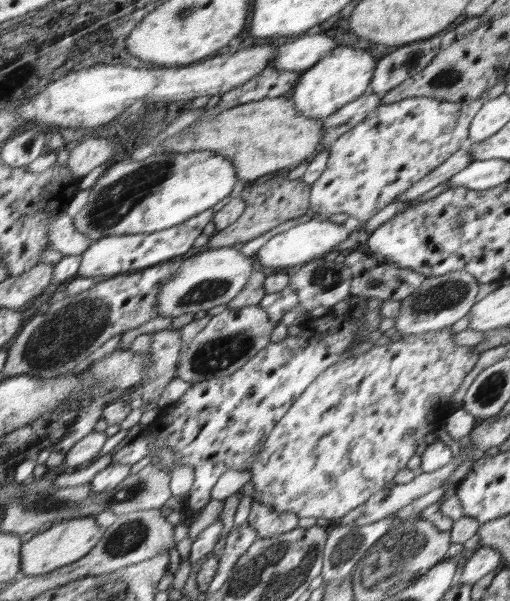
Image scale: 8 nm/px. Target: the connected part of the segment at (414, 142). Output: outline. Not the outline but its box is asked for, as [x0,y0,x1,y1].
[309,97,485,224]

